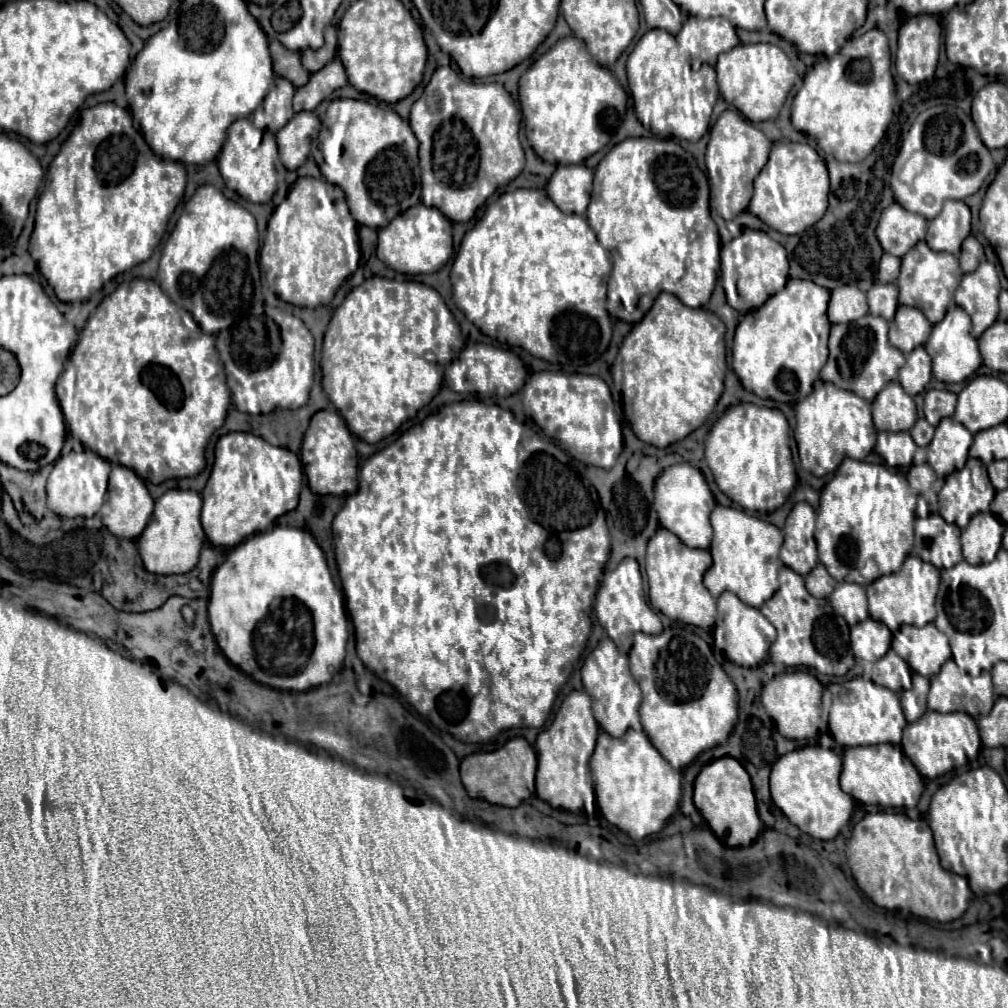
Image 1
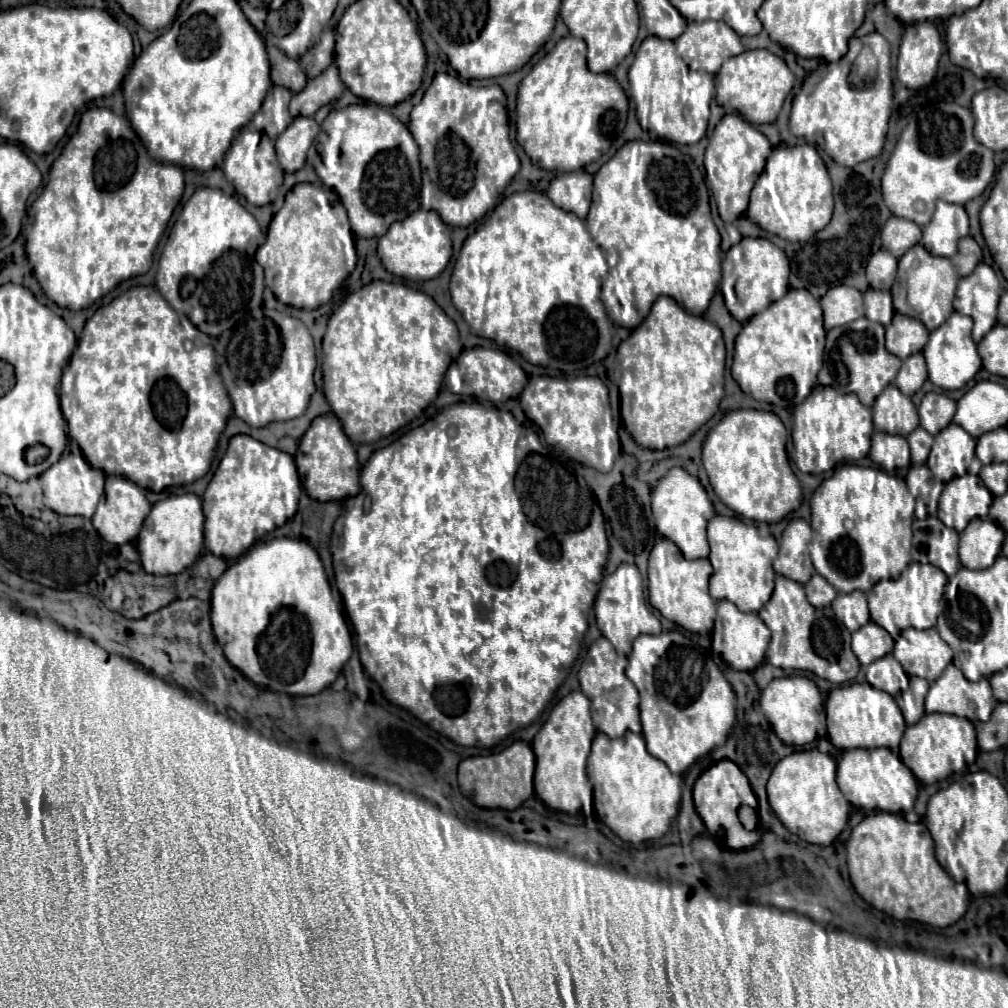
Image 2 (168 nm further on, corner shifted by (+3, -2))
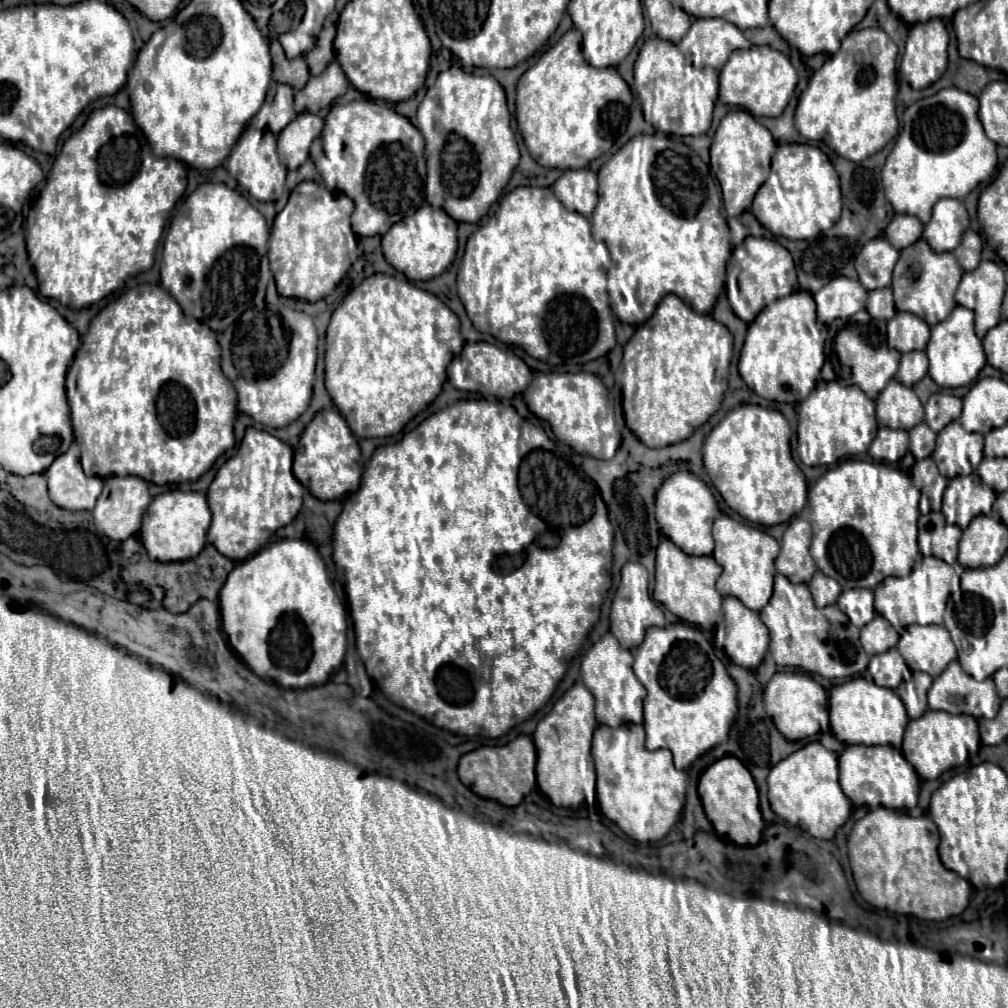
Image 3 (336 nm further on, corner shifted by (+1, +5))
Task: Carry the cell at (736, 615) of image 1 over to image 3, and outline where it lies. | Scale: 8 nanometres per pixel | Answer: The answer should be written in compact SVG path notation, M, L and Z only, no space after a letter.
M724 597L722 611L726 619L726 655L746 669L756 669L770 643L770 631L762 625L756 611L742 605L736 597Z

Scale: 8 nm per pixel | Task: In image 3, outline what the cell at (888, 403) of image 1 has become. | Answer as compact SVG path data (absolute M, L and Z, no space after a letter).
M892 379L876 399L876 417L890 429L912 429L924 421L924 407L916 393Z

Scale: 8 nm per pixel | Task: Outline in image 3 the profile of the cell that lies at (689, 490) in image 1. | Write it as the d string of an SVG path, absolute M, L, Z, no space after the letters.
M678 471L670 475L656 493L656 520L660 531L672 539L684 553L690 555L712 555L712 523L720 515L716 499L708 485L690 471Z

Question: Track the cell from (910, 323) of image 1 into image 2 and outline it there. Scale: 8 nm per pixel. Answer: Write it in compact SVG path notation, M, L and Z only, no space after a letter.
M894 314L892 324L886 328L886 348L898 358L908 358L922 352L928 342L928 330L918 320Z

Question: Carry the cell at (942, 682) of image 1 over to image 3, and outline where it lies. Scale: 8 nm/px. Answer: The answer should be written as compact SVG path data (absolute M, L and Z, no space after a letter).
M952 661L942 675L938 675L928 691L928 705L930 709L942 709L948 713L966 713L972 715L976 719L986 717L986 719L994 719L998 709L1000 709L1000 699L994 687L992 679L984 679L984 681L976 681L974 677L970 677L968 673L964 673L964 669L960 667L958 661Z

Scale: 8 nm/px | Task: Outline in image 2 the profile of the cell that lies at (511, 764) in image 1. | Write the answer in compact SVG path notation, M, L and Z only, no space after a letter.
M514 742L500 754L472 756L458 764L458 784L462 794L480 808L502 808L516 810L526 798L532 796L532 776L534 776L534 752L526 742Z

